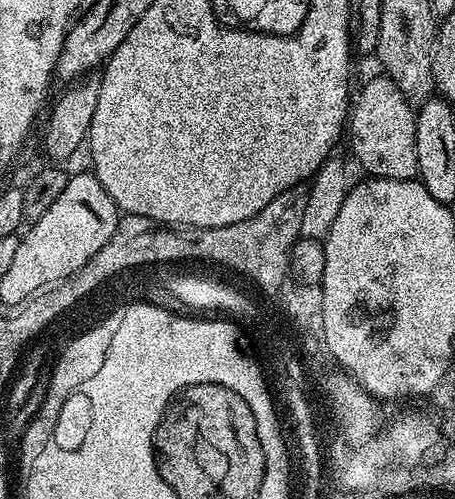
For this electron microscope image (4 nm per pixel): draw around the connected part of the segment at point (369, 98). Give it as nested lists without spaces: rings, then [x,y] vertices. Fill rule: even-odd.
[[[378,73],[375,79],[368,80],[359,91],[357,88],[356,98],[348,112],[348,139],[350,135],[350,147],[367,176],[376,179],[412,179],[417,176],[415,114],[411,102],[385,73]]]

